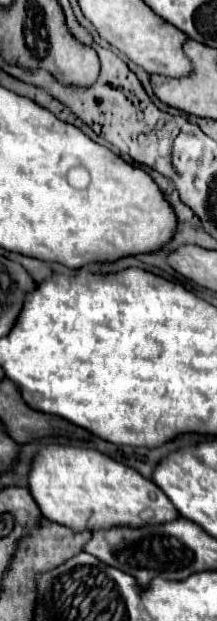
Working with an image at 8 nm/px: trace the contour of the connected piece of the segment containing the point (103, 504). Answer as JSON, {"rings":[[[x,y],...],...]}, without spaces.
{"rings":[[[40,448],[30,470],[30,492],[48,520],[78,532],[114,526],[166,524],[180,518],[174,504],[152,480],[90,448]]]}

